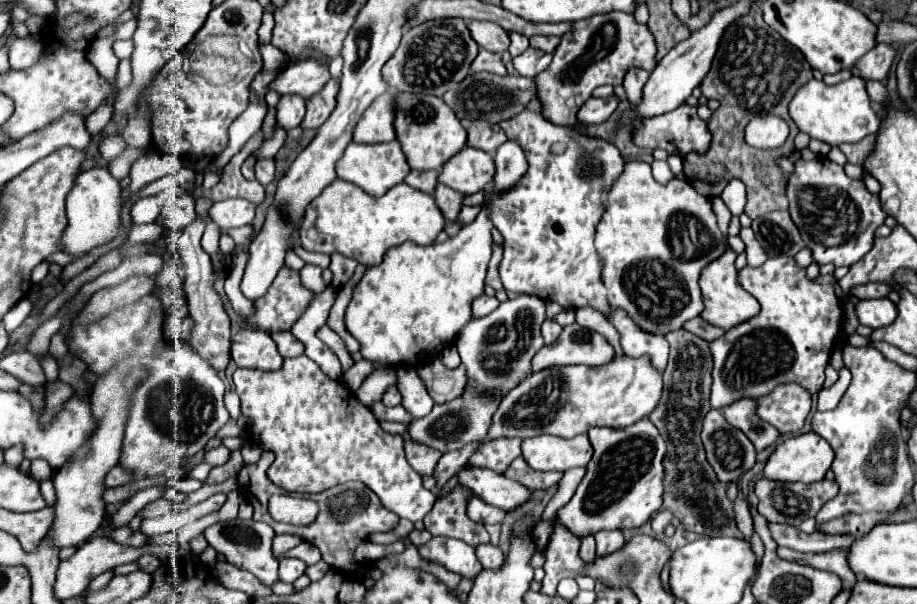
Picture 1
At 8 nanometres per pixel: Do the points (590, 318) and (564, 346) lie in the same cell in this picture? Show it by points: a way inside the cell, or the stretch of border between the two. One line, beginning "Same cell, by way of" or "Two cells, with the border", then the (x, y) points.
Two cells, with the border (576, 322), (583, 327), (597, 331), (597, 333), (601, 332), (601, 335), (604, 335), (612, 343), (616, 354)

